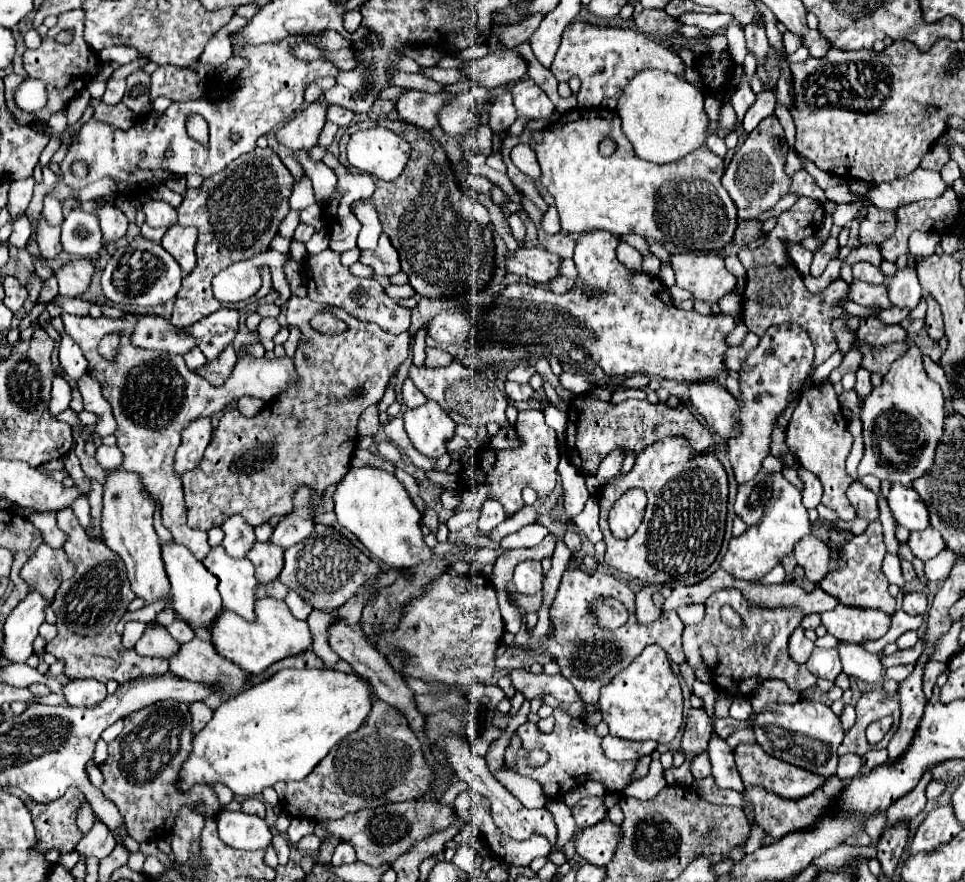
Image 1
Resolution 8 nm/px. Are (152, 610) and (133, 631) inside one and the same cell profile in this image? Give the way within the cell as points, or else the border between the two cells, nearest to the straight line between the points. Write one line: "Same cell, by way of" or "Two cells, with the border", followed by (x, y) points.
Two cells, with the border (122, 634), (125, 630), (125, 625), (129, 621), (137, 620), (151, 623)

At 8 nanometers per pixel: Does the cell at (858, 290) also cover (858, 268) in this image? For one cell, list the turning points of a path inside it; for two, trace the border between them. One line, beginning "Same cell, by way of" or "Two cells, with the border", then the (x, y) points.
Two cells, with the border (854, 278), (875, 285), (883, 284)

